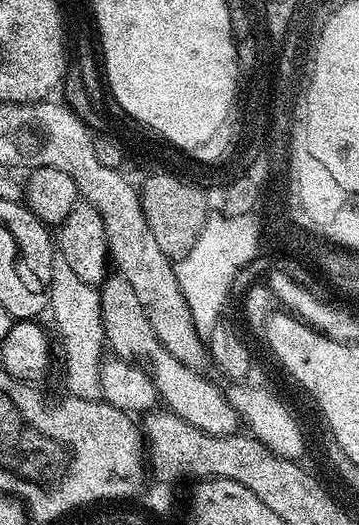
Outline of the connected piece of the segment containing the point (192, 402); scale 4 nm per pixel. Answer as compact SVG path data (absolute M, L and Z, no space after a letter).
M113 272L100 284L99 291L108 349L116 357L146 367L149 375L153 377L160 401L172 414L178 414L180 418L187 420L187 424L199 427L204 434L238 433L239 415L235 407L229 403L226 391L222 387L217 387L211 379L196 374L199 372L194 367L175 360L175 356L167 352L155 328L151 326L151 320L147 320L147 312L130 281L120 272Z

